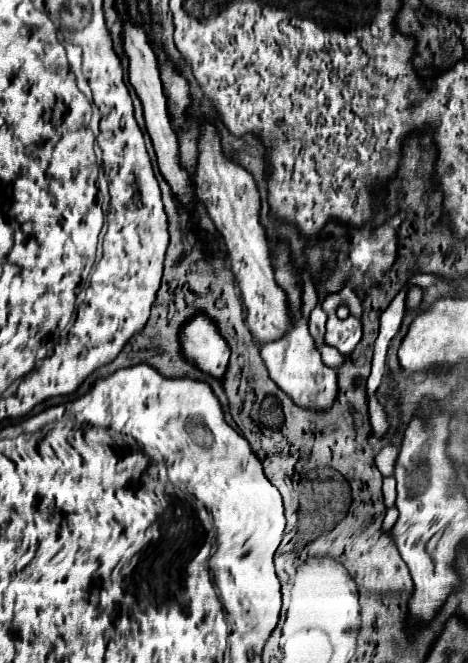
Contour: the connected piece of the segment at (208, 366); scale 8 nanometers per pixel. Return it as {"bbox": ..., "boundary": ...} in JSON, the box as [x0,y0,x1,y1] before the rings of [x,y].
{"bbox":[178,313,230,379],"boundary":[[[206,313],[192,315],[180,327],[178,341],[182,355],[190,363],[194,363],[208,375],[222,379],[230,357],[230,347],[226,345],[228,341],[222,337],[218,323],[212,317],[208,317]]]}

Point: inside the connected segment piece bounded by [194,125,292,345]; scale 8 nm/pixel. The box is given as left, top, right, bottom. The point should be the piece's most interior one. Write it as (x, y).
(228, 191)

